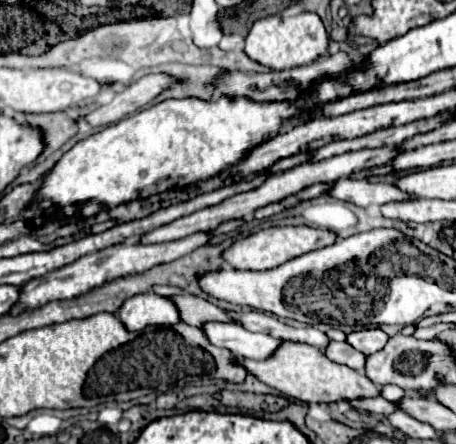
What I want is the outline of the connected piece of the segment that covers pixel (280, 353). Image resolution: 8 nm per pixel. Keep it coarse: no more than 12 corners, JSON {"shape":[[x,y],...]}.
{"shape":[[280,342],[248,374],[302,402],[378,396],[364,374],[320,348]]}

